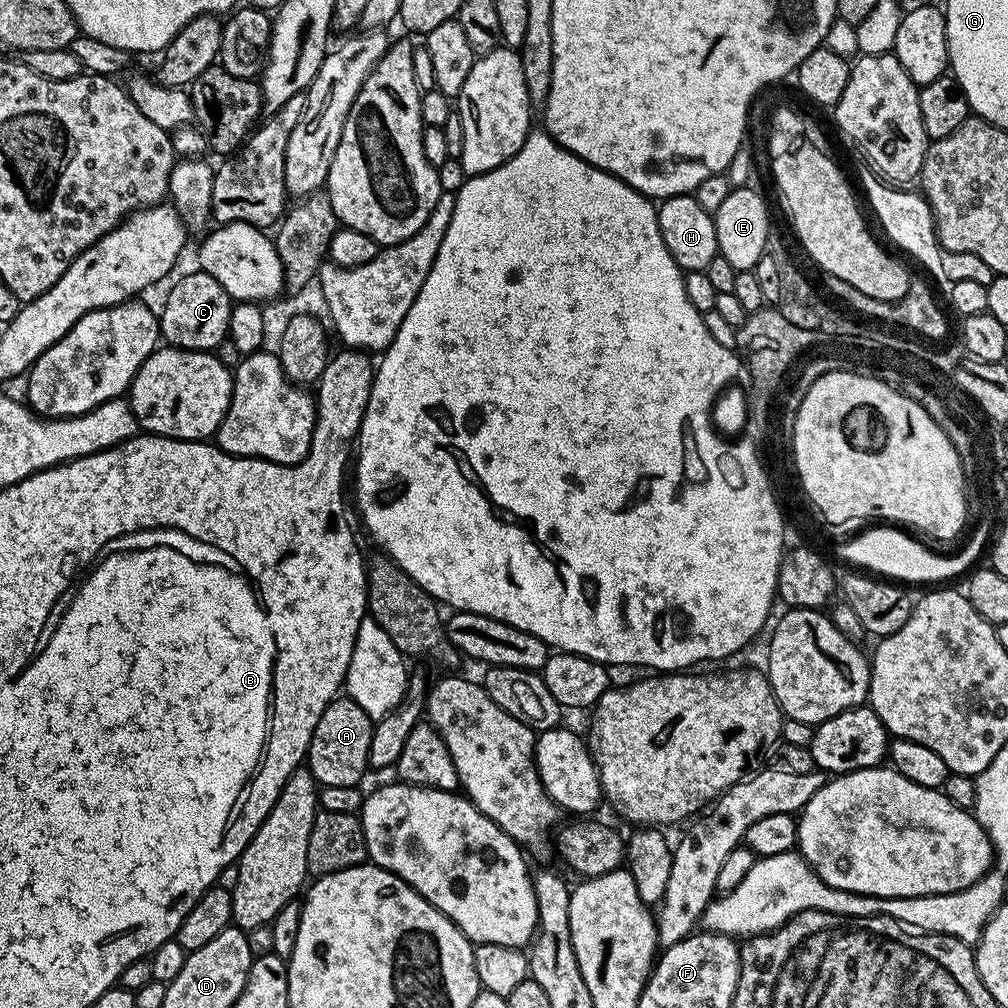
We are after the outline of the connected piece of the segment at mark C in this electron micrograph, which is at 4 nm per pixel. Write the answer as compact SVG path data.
M202 270L195 271L186 273L169 290L164 309L158 312L160 334L163 343L173 348L184 348L187 352L212 352L228 339L234 301L213 276Z

